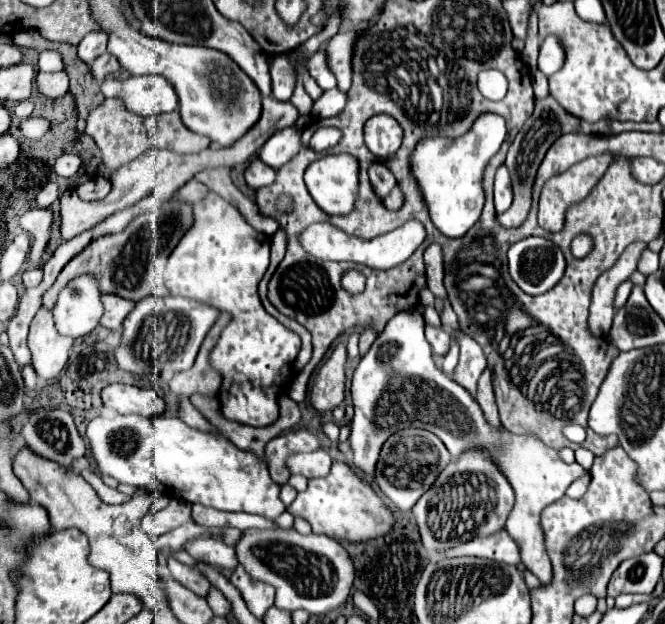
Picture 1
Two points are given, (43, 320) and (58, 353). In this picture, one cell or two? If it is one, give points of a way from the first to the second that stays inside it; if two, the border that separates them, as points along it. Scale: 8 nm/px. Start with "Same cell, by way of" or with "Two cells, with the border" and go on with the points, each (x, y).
Same cell, by way of (42, 340)

